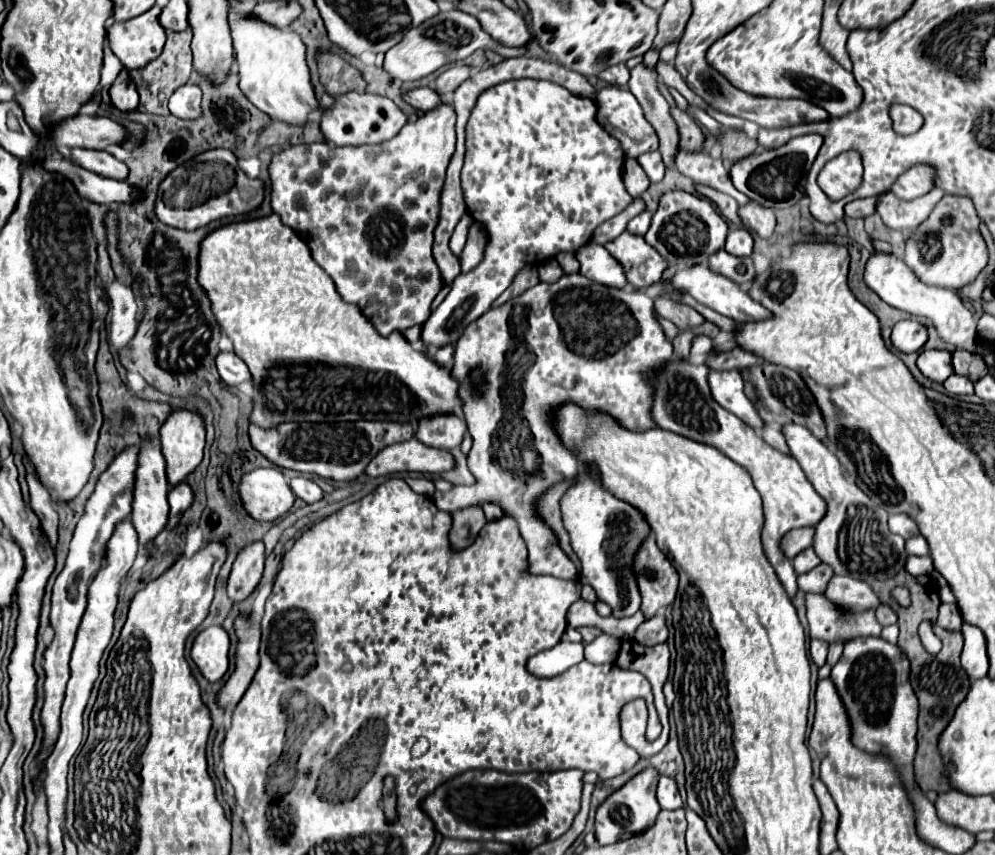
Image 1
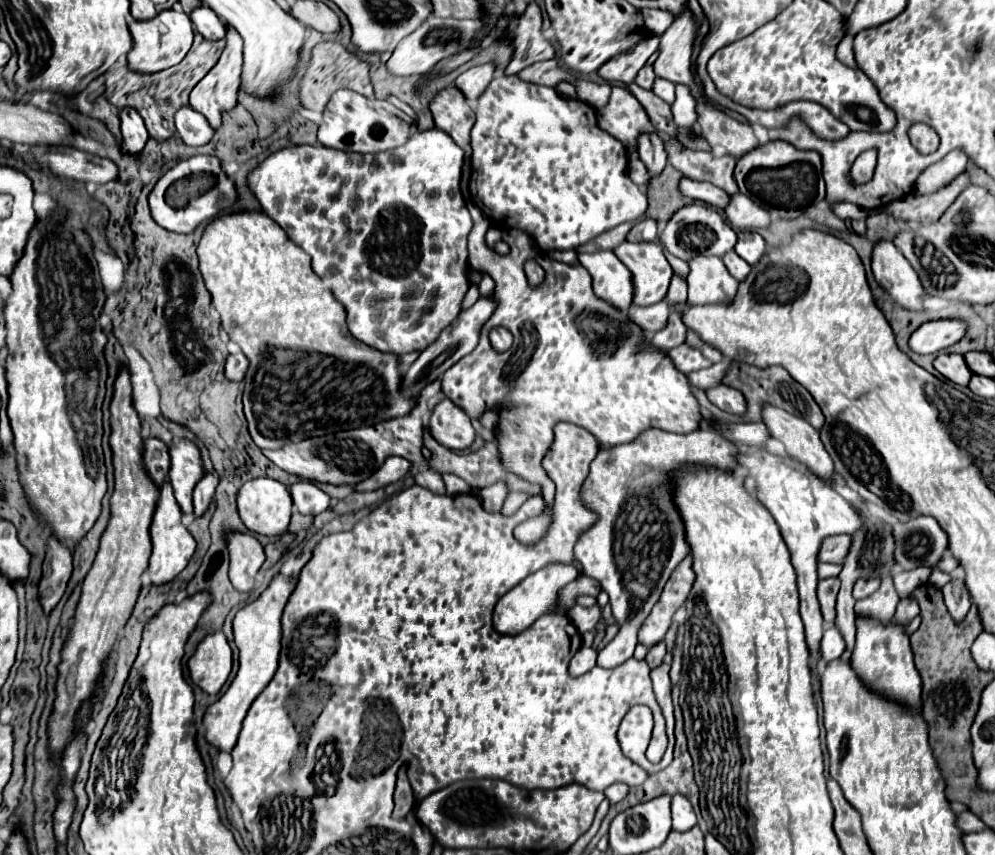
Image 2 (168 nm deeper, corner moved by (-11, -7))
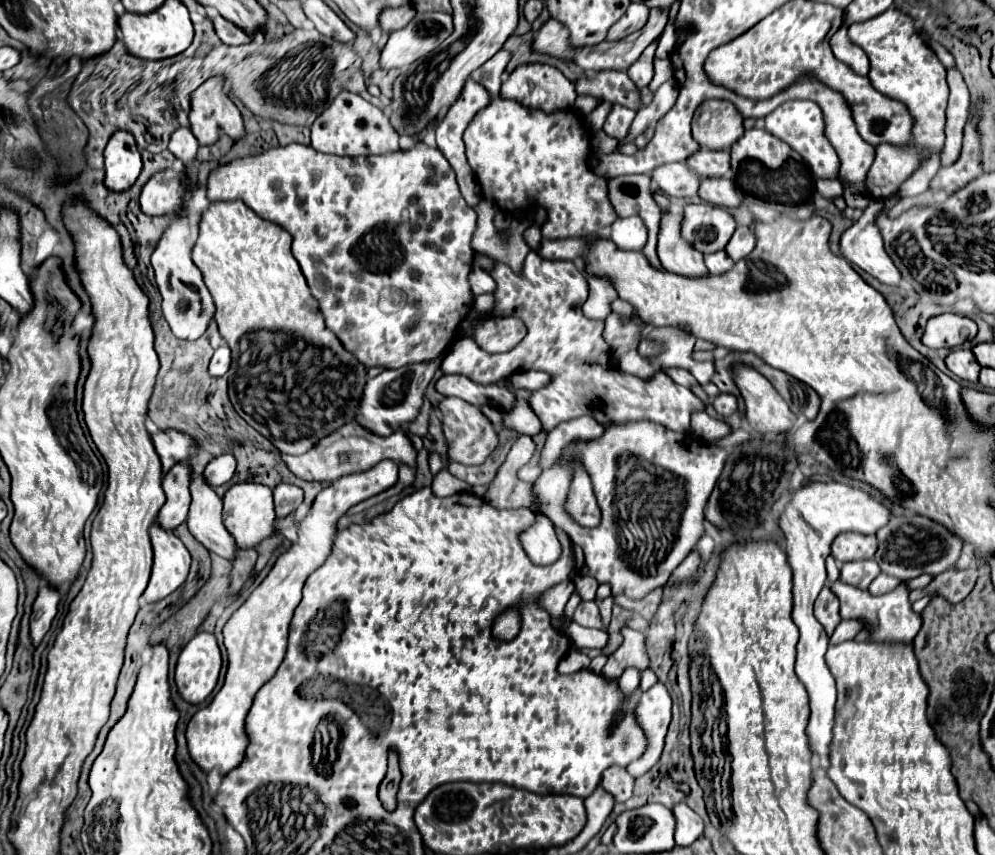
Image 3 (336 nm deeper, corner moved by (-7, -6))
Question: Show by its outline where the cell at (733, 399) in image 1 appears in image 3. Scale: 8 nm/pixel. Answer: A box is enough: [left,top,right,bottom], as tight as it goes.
[713,395,737,417]

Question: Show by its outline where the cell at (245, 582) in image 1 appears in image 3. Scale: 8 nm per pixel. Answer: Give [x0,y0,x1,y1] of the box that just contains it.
[187,475,237,559]

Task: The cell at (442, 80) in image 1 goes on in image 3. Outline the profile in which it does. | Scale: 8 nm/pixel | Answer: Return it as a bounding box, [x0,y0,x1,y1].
[471,49,511,97]

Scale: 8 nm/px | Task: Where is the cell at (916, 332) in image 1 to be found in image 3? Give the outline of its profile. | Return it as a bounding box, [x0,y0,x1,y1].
[923,313,977,347]

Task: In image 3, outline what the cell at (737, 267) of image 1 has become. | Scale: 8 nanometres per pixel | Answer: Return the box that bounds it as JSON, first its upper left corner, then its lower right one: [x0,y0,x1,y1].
[703,251,733,275]

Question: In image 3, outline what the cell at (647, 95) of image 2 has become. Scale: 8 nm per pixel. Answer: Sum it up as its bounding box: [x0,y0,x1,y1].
[575,71,639,109]

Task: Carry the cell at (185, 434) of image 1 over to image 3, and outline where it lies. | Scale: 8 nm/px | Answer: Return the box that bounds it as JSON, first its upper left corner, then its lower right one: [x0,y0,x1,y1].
[157,463,191,531]

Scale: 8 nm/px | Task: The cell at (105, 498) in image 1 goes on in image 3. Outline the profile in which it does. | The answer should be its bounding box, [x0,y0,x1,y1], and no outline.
[153,429,197,473]

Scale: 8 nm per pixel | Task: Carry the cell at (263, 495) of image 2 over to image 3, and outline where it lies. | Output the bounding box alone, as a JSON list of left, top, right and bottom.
[223,483,273,549]

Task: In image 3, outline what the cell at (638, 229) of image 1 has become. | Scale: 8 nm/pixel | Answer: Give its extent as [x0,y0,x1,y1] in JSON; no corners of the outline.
[613,217,647,251]

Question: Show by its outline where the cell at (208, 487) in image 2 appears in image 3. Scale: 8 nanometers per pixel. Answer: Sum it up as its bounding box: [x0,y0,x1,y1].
[205,453,235,487]

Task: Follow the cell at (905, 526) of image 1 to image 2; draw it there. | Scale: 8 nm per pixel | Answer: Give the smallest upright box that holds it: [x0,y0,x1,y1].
[893,516,947,570]

